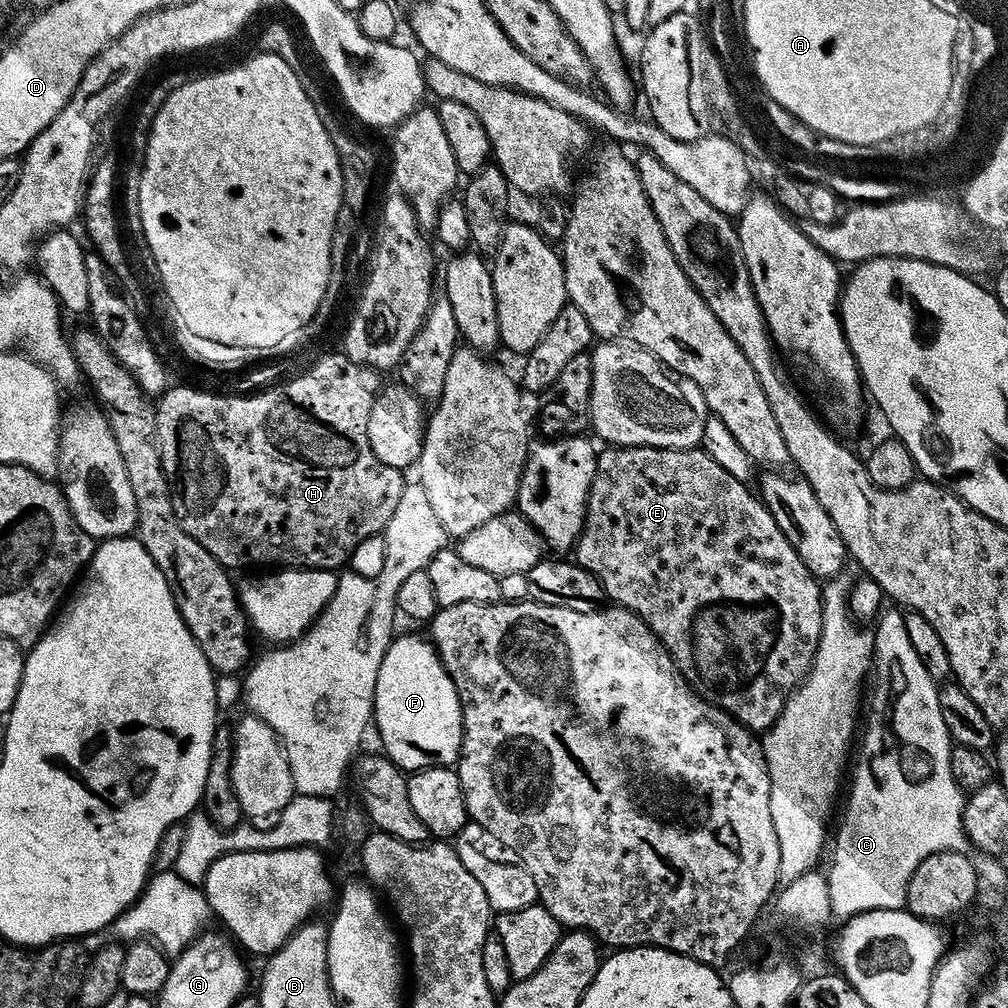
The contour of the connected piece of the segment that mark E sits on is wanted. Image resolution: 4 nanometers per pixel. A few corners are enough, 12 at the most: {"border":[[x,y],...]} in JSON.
{"border":[[703,447],[597,455],[574,559],[763,734],[824,597]]}

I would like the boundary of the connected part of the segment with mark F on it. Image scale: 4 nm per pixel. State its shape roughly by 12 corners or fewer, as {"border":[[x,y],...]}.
{"border":[[421,636],[388,645],[372,699],[408,774],[455,765],[454,682]]}

